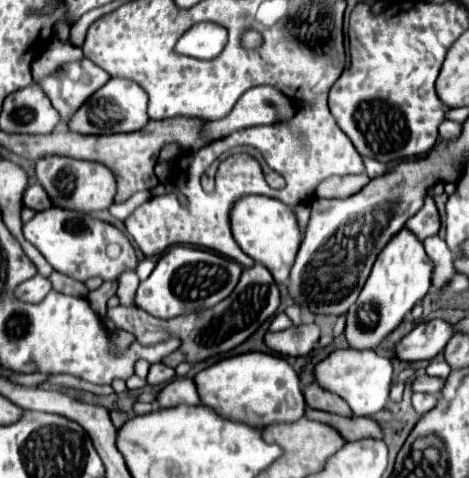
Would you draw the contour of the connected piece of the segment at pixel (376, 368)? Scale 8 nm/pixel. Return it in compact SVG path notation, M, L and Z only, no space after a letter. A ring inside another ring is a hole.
M337 349L329 353L323 361L319 361L313 369L315 383L331 393L337 393L353 411L353 415L373 415L381 411L387 403L391 381L393 381L393 365L389 357L377 355L375 351L357 351L357 349Z

